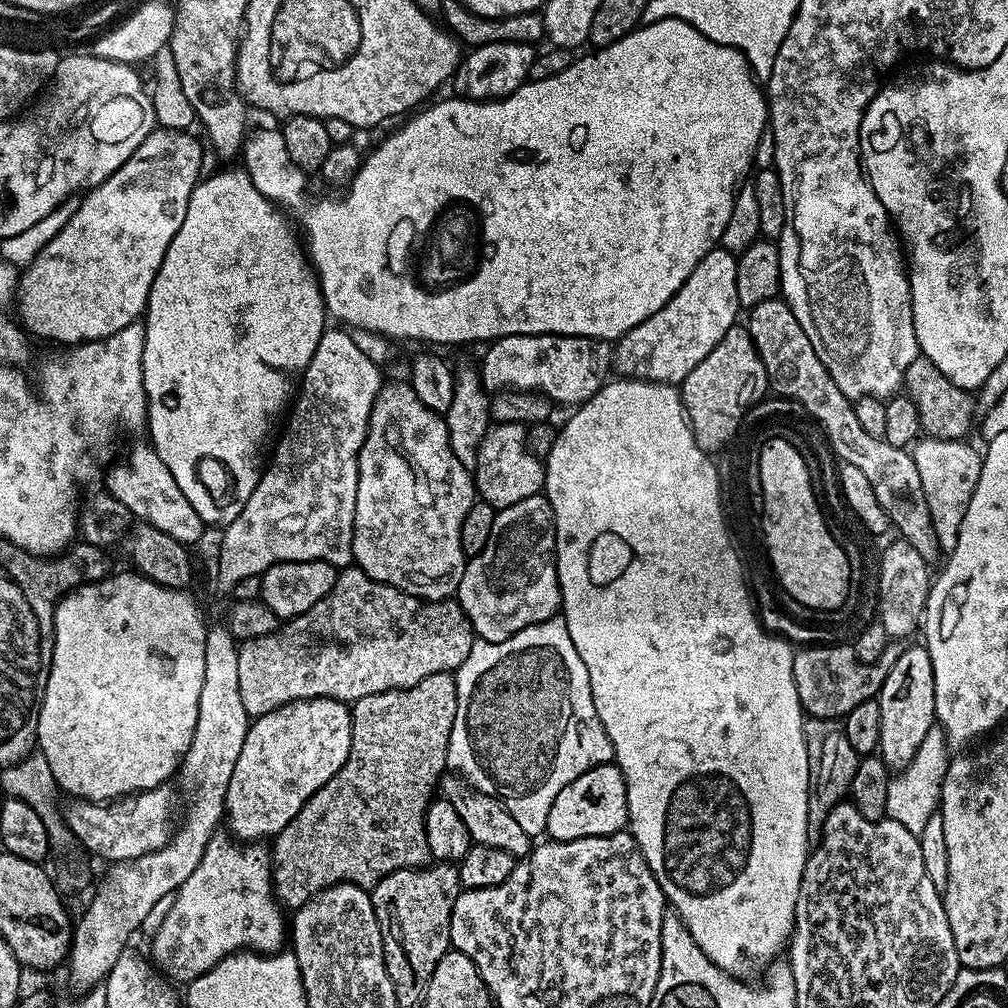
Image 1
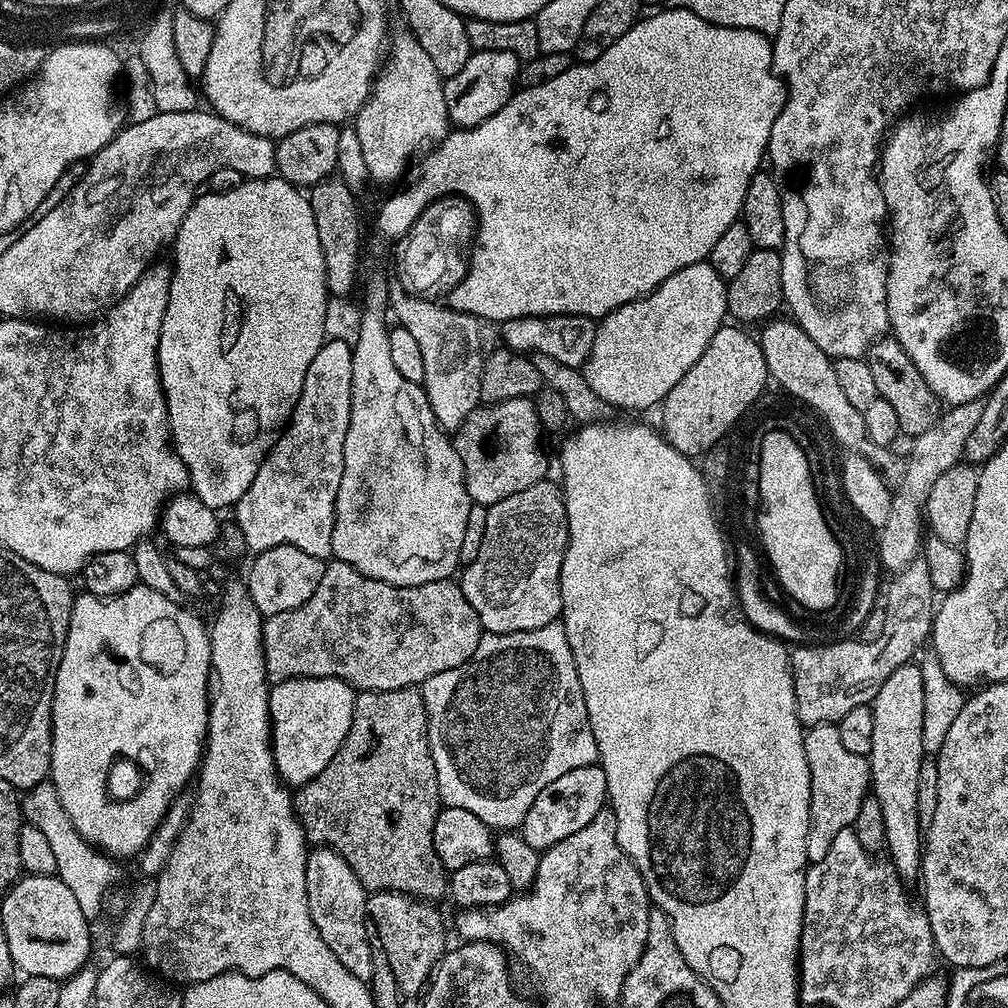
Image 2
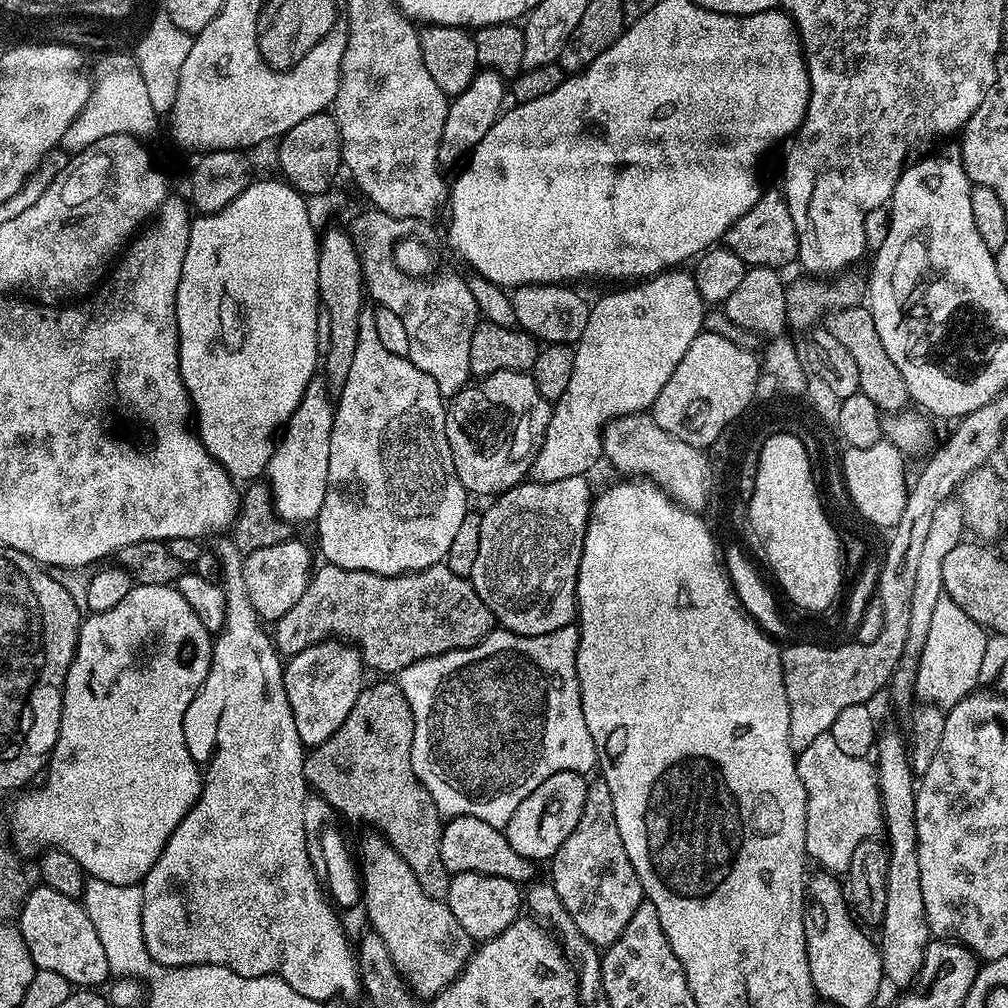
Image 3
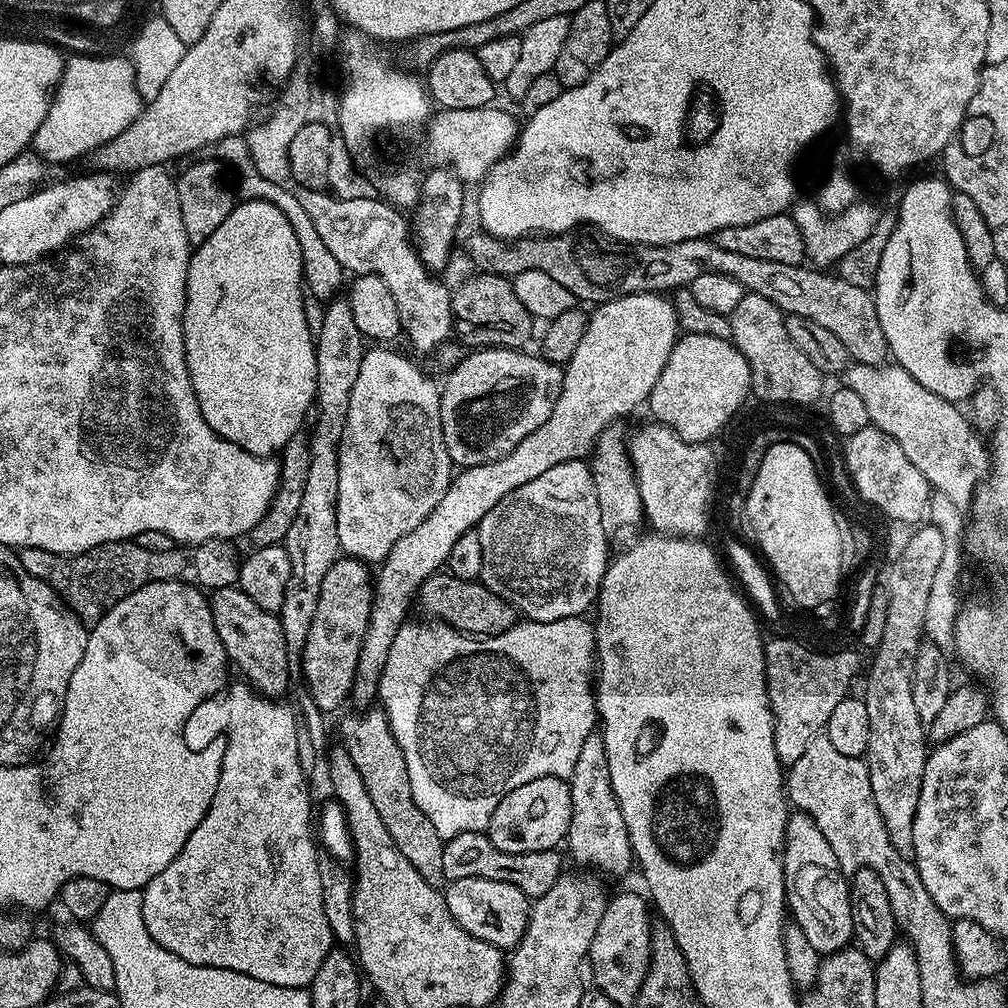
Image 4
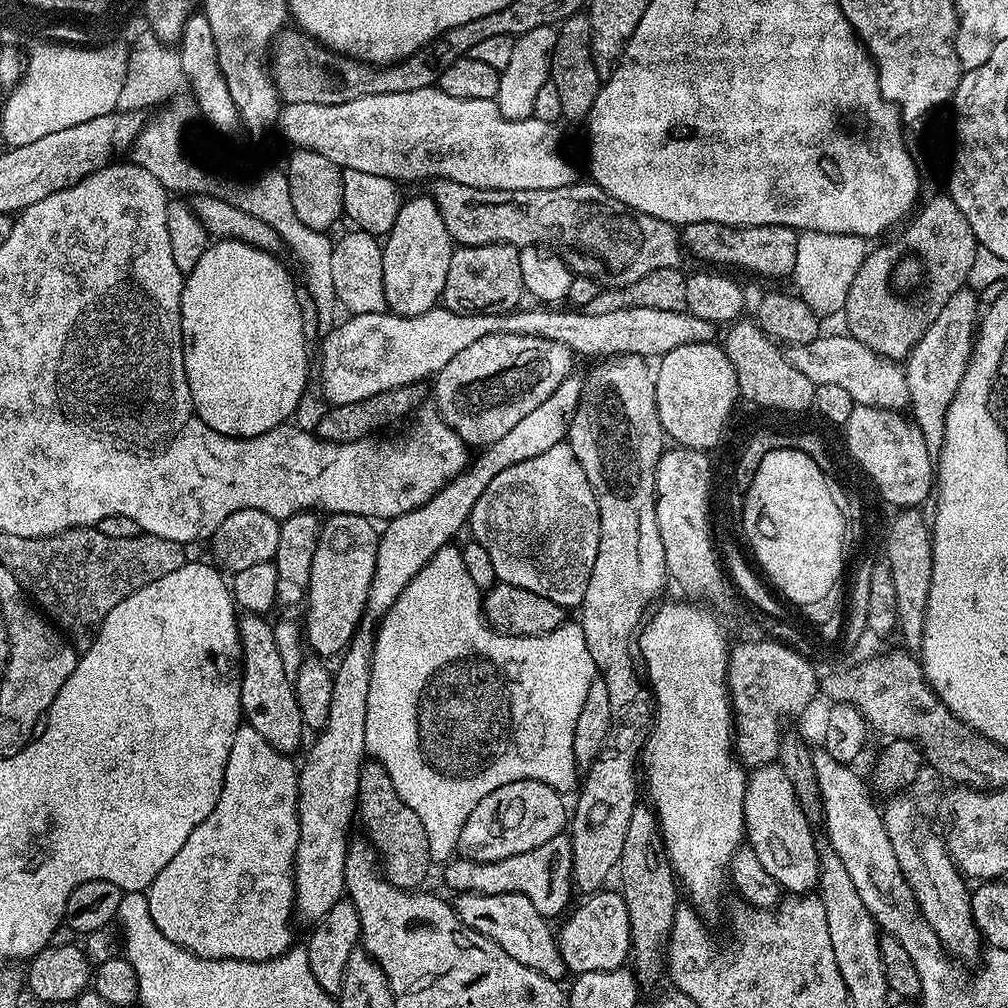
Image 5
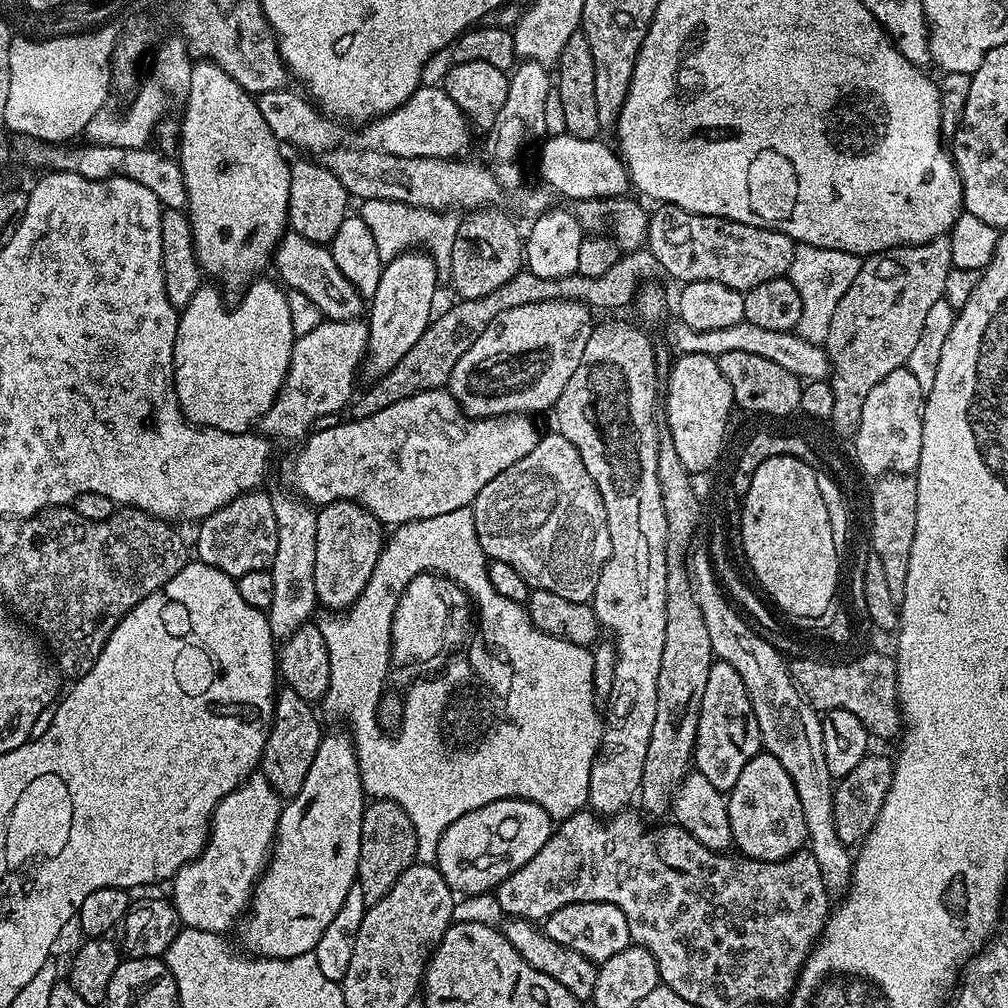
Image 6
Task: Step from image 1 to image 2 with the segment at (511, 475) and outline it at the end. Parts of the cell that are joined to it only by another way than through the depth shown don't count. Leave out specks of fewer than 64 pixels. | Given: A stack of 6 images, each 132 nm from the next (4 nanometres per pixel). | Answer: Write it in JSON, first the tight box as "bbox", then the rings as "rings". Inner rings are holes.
{"bbox":[454,398,548,505],"rings":[[[510,398],[506,402],[484,404],[475,408],[462,422],[454,436],[456,453],[464,467],[464,481],[468,497],[473,504],[490,505],[502,502],[502,498],[510,498],[510,494],[518,494],[518,490],[526,490],[526,486],[534,486],[545,479],[548,460],[544,457],[544,448],[540,445],[542,429],[536,413],[535,403],[528,398]]]}

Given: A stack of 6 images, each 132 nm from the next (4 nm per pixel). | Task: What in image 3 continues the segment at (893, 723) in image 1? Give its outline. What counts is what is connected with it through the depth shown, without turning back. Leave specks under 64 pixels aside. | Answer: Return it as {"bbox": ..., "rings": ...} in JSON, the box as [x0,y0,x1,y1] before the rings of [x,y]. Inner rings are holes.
{"bbox":[874,732,930,986],"rings":[[[896,732],[879,733],[874,749],[874,763],[884,811],[882,836],[886,841],[889,860],[886,866],[886,908],[878,925],[878,947],[885,981],[889,985],[908,986],[920,973],[922,958],[930,939],[926,905],[922,903],[922,874],[918,874],[918,826],[914,822],[918,780],[912,771],[909,745],[905,737],[903,740]]]}

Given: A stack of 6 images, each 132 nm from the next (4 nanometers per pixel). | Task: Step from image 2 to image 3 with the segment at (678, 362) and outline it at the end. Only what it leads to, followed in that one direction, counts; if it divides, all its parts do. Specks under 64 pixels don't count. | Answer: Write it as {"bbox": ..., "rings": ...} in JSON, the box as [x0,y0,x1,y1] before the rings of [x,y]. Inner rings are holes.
{"bbox":[530,270,706,483],"rings":[[[684,270],[659,272],[657,276],[645,279],[643,282],[636,282],[631,286],[621,287],[624,288],[621,292],[612,292],[609,296],[602,297],[597,304],[593,303],[589,307],[586,330],[582,330],[582,338],[576,341],[574,345],[574,374],[570,374],[570,382],[566,385],[566,394],[562,394],[562,398],[558,398],[552,404],[552,417],[546,426],[544,440],[541,442],[540,449],[536,452],[535,458],[532,459],[530,476],[535,483],[558,482],[561,478],[588,476],[591,473],[591,468],[596,463],[601,463],[604,455],[604,427],[616,416],[629,416],[635,412],[644,414],[651,409],[654,398],[658,398],[658,393],[662,391],[662,386],[666,386],[666,381],[670,378],[670,374],[674,374],[674,366],[678,366],[678,362],[682,362],[682,354],[686,354],[686,350],[690,350],[690,342],[694,342],[694,338],[700,336],[704,327],[706,305],[704,299],[698,294],[695,275],[691,271],[680,271]]]}

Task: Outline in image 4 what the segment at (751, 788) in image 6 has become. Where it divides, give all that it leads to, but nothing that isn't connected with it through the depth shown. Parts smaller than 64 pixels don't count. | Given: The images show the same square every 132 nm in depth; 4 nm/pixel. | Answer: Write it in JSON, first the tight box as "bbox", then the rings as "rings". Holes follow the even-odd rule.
{"bbox":[784,810,853,954],"rings":[[[796,810],[789,815],[788,825],[784,827],[784,895],[786,908],[791,919],[806,934],[807,942],[819,954],[838,952],[849,947],[853,939],[851,920],[851,898],[849,896],[849,877],[838,866],[838,858],[834,858],[834,850],[830,850],[830,842],[822,838],[822,830],[805,812]]]}

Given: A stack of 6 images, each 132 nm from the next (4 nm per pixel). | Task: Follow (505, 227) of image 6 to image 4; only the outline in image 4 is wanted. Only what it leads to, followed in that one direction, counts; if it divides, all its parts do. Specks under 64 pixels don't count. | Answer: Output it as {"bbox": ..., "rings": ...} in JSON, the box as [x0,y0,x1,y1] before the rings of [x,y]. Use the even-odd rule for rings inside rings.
{"bbox":[452,271,533,349],"rings":[[[481,271],[480,276],[472,276],[460,289],[452,292],[452,318],[457,325],[465,324],[472,328],[468,336],[476,346],[493,348],[523,349],[524,344],[532,336],[533,316],[526,306],[518,302],[518,294],[514,294],[509,277],[495,276],[493,272]]]}

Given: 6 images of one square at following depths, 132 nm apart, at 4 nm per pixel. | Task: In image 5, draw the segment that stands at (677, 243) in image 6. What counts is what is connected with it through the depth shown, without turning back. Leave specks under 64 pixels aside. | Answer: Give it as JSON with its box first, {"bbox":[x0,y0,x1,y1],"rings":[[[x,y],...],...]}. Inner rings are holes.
{"bbox":[682,222,798,277],"rings":[[[694,222],[693,224],[683,225],[682,228],[682,243],[689,253],[692,252],[700,260],[705,260],[705,265],[719,266],[724,270],[732,270],[728,268],[741,268],[744,272],[753,272],[756,276],[785,276],[791,277],[794,270],[794,258],[798,258],[798,232],[797,229],[787,228],[786,226],[774,226],[773,224],[763,224],[762,226],[750,226],[749,228],[735,228],[729,224],[719,224],[718,222]]]}

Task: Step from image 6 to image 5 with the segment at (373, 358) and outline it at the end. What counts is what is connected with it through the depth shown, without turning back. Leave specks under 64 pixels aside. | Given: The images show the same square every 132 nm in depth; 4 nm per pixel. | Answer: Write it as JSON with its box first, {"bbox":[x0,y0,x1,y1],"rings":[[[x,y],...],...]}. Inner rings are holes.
{"bbox":[382,195,454,316],"rings":[[[431,195],[416,196],[413,200],[405,199],[397,216],[396,224],[389,230],[386,239],[383,241],[384,257],[382,258],[382,280],[384,282],[384,293],[388,302],[387,311],[392,312],[395,316],[425,316],[431,308],[437,307],[441,303],[446,286],[446,273],[450,271],[450,258],[454,251],[454,241],[450,233],[446,230],[446,222],[442,220],[442,214],[436,203],[432,201]]]}

